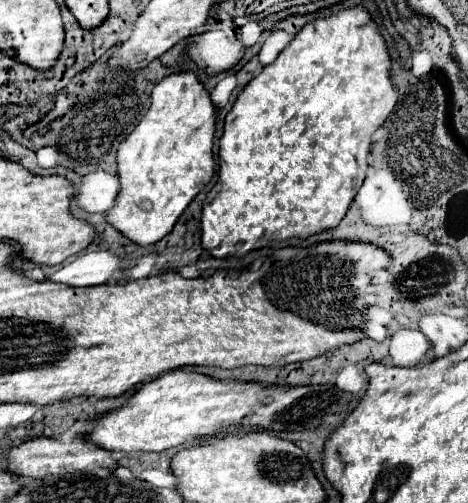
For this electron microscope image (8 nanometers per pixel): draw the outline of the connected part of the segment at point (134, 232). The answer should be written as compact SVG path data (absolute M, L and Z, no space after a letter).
M176 73L162 79L152 91L152 105L136 129L118 147L118 179L120 193L112 209L106 211L106 221L136 245L154 245L166 237L190 201L208 185L214 175L214 125L216 109L202 83L194 73Z

